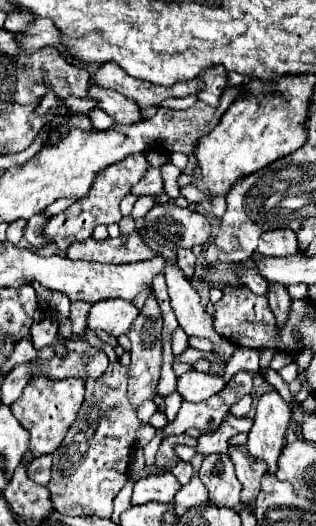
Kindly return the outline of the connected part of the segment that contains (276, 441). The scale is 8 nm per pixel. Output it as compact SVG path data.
M264 393L256 405L254 425L248 433L248 451L252 457L266 461L266 475L276 473L278 457L286 445L286 433L292 423L292 409L276 393Z

